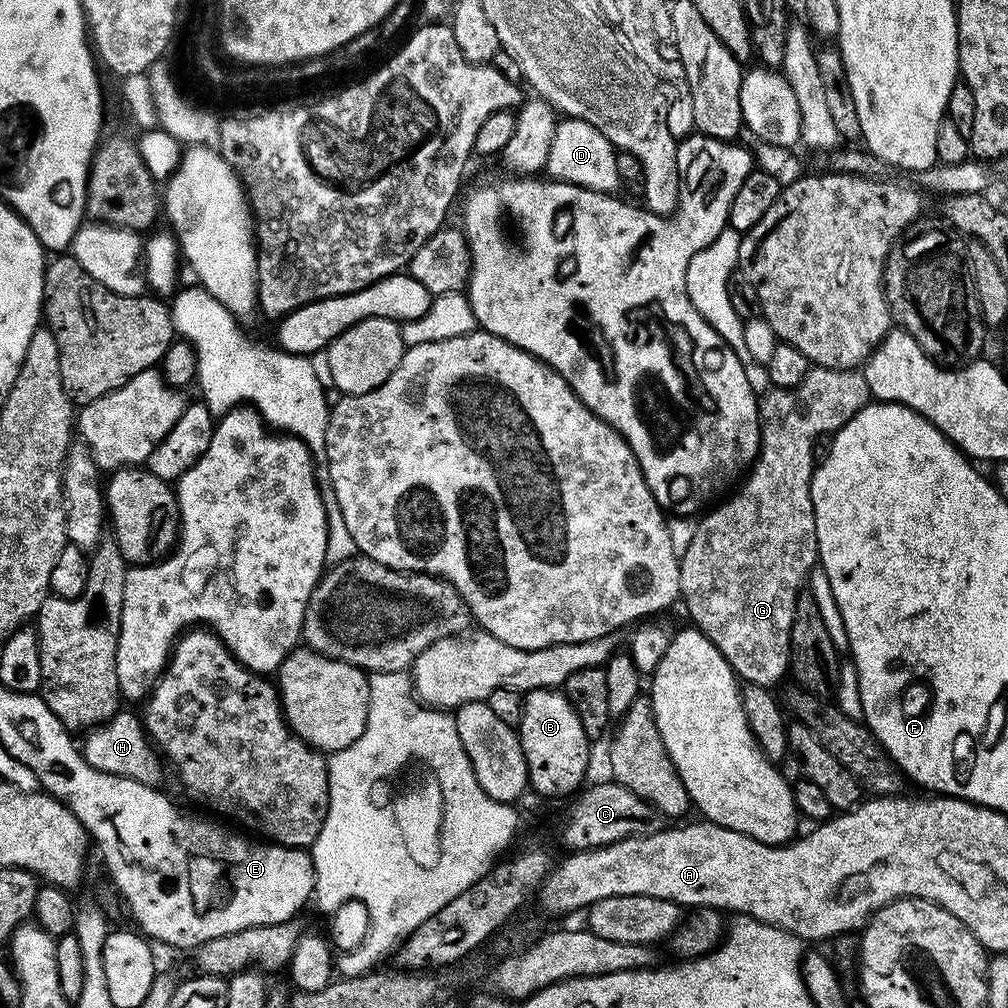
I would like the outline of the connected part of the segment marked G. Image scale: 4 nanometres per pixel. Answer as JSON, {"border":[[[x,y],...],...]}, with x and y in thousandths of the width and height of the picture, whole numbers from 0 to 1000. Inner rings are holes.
{"border":[[[806,363],[803,364],[802,369],[796,375],[796,379],[792,379],[790,385],[766,385],[762,387],[759,393],[755,392],[753,394],[752,400],[754,402],[754,450],[745,461],[744,467],[737,473],[737,476],[739,476],[734,488],[728,489],[719,500],[712,501],[707,508],[699,507],[693,513],[688,526],[688,538],[685,538],[681,550],[675,553],[675,595],[677,600],[679,599],[680,605],[683,606],[684,613],[687,614],[684,616],[693,627],[700,629],[700,633],[704,633],[704,637],[708,637],[708,641],[712,641],[716,653],[720,653],[722,660],[726,662],[727,667],[738,679],[769,684],[771,682],[770,678],[777,671],[781,672],[783,670],[786,653],[784,621],[788,617],[788,601],[799,582],[802,570],[806,568],[807,563],[811,563],[813,551],[812,538],[810,537],[810,515],[808,514],[808,498],[806,497],[806,469],[808,467],[806,439],[813,433],[819,432],[818,434],[820,434],[822,431],[832,429],[833,424],[839,419],[843,419],[843,415],[847,415],[847,411],[851,411],[851,407],[855,407],[863,400],[863,390],[856,368],[848,365]]]}

